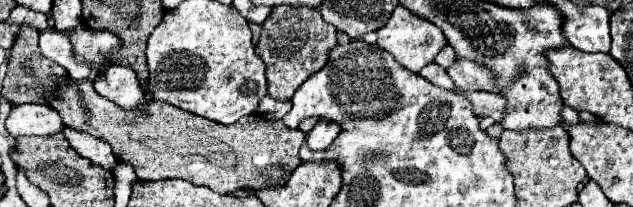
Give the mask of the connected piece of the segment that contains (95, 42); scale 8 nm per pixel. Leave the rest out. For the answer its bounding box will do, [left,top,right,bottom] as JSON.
[63,24,123,74]

